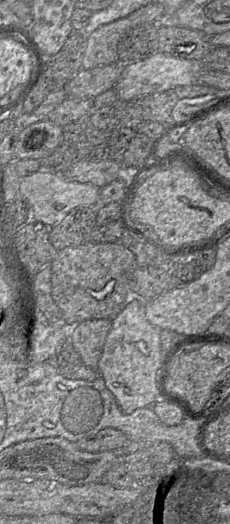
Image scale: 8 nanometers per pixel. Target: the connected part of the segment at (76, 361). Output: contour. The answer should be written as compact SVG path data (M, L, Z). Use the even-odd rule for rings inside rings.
M68 335L68 340L66 340L60 347L58 353L55 355L55 357L53 357L52 359L50 360L47 360L46 362L48 363L51 363L52 365L55 365L55 367L57 367L58 371L60 372L60 374L62 374L65 378L68 378L68 379L84 379L86 381L93 381L95 380L97 377L99 377L99 373L97 371L97 369L93 369L93 368L90 368L90 367L87 367L80 355L78 354L78 352L74 349L72 343L70 342L69 340L69 335Z

